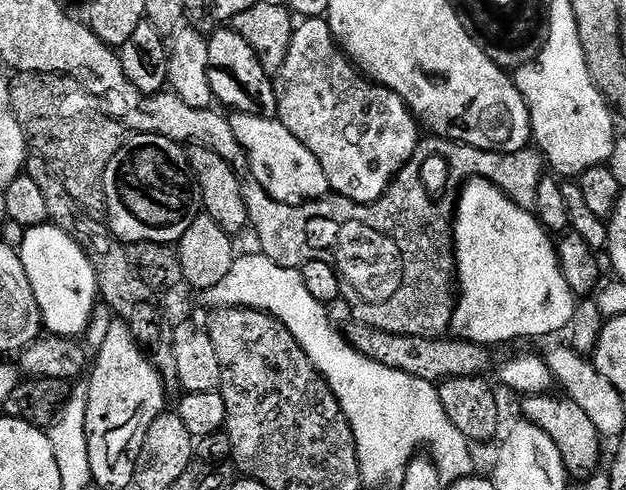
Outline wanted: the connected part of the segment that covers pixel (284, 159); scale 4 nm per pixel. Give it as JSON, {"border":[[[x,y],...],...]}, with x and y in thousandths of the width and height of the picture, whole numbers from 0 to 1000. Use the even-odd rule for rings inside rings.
{"border":[[[374,229],[364,235],[367,269],[385,296],[396,324],[399,361],[425,392],[436,392],[449,404],[494,400],[498,408],[516,406],[527,394],[519,376],[524,365],[506,318],[442,241],[420,243],[409,235]]]}

